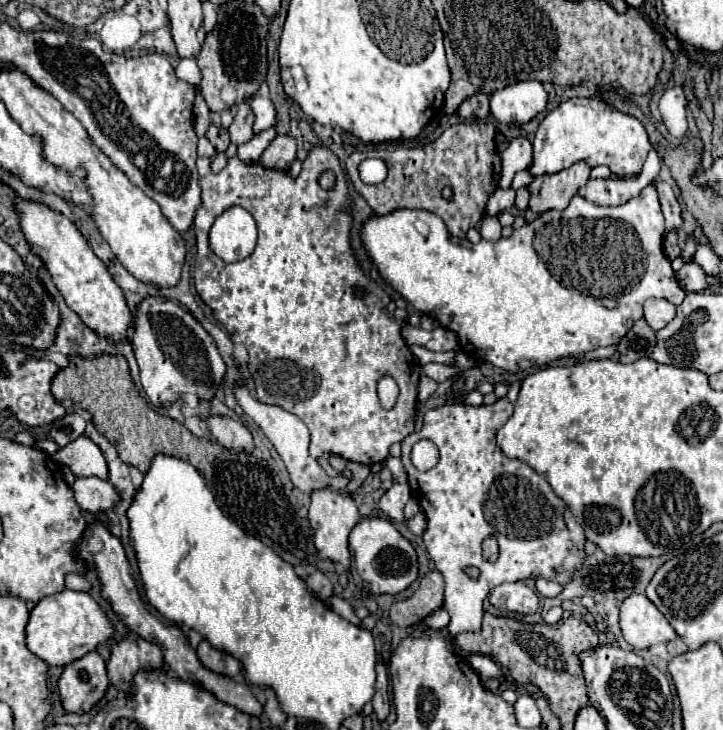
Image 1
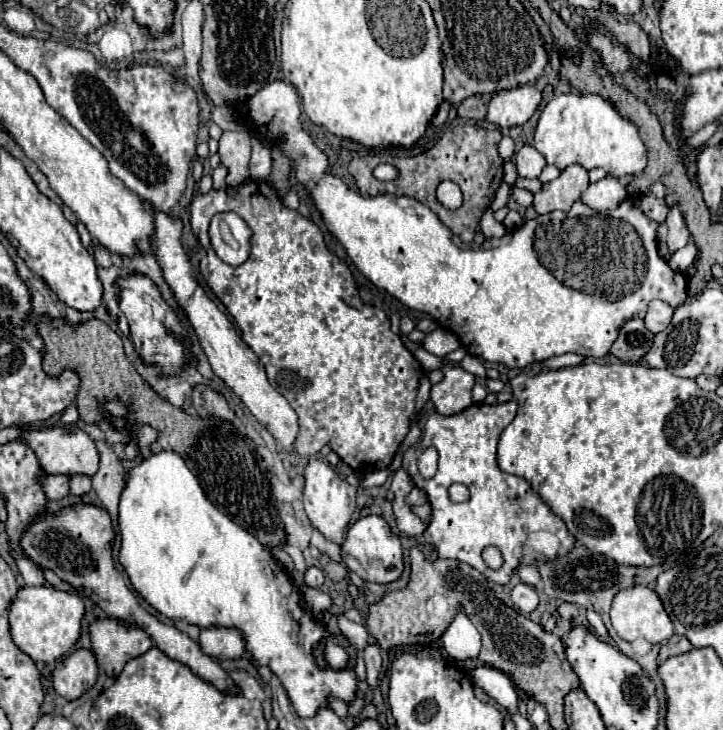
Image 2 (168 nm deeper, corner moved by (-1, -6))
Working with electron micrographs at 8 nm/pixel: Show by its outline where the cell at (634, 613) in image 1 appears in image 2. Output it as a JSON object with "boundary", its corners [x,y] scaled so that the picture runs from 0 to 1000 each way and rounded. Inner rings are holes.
{"boundary":[[[876,801],[870,807],[856,810],[848,818],[845,853],[848,853],[848,862],[853,864],[853,870],[864,878],[878,878],[878,875],[889,873],[898,881],[920,881],[931,870],[931,853],[917,832],[911,815],[892,801]]]}

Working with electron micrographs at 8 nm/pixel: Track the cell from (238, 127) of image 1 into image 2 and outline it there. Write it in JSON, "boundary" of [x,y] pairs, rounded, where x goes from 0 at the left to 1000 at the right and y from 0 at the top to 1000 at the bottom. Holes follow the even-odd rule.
{"boundary":[[[308,182],[303,190],[306,226],[314,229],[314,256],[331,256],[344,248],[344,215],[347,215],[347,185],[339,182]]]}

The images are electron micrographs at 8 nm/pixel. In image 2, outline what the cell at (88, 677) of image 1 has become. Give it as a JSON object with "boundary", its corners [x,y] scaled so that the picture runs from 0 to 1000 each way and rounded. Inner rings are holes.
{"boundary":[[[107,889],[87,900],[73,919],[73,944],[93,960],[107,958],[134,930],[131,897],[123,889]]]}

